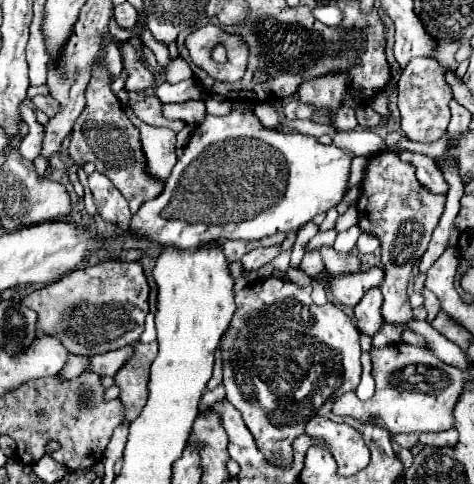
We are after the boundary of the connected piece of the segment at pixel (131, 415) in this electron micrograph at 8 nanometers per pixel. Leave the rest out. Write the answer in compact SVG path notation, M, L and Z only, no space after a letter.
M136 342L132 356L114 376L114 384L120 388L118 400L124 406L122 424L130 424L134 418L138 418L148 400L148 376L154 356L156 356L156 344Z

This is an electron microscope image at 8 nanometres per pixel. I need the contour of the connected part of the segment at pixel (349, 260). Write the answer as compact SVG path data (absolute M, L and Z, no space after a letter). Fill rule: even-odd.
M322 246L322 248L318 248L318 252L322 254L324 266L326 266L326 270L330 274L352 274L352 272L358 272L360 260L352 252L350 254L340 254L330 246Z

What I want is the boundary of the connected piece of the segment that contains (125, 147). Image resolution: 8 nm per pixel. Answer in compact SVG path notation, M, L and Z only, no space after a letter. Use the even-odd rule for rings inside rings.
M96 66L92 70L92 80L88 82L86 88L86 108L84 112L76 118L76 124L72 128L72 140L68 154L76 160L78 166L92 162L98 172L106 174L118 190L124 194L124 198L130 204L130 210L136 214L138 208L146 200L154 200L162 192L162 184L154 184L146 176L146 160L142 156L142 146L140 146L140 130L130 122L126 116L122 102L114 96L110 90L110 76L102 66Z

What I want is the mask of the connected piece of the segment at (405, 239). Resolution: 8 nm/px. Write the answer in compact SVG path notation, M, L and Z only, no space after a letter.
M380 152L370 158L366 176L362 182L362 196L358 200L358 218L360 228L368 234L378 236L382 250L382 316L386 322L408 322L412 320L412 306L408 304L408 278L412 268L418 264L422 254L428 248L430 236L442 216L446 196L434 196L418 184L414 176L414 166L402 162L398 154Z

